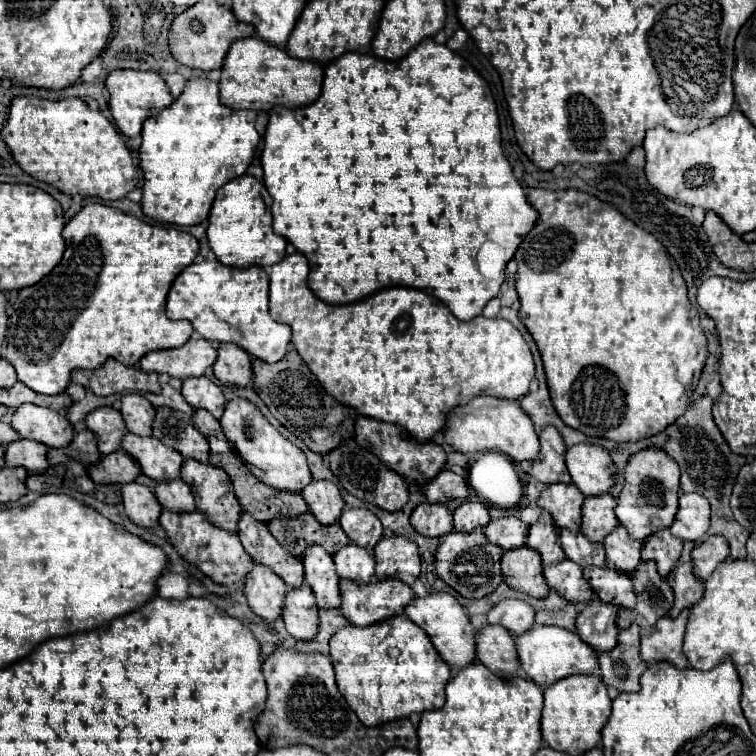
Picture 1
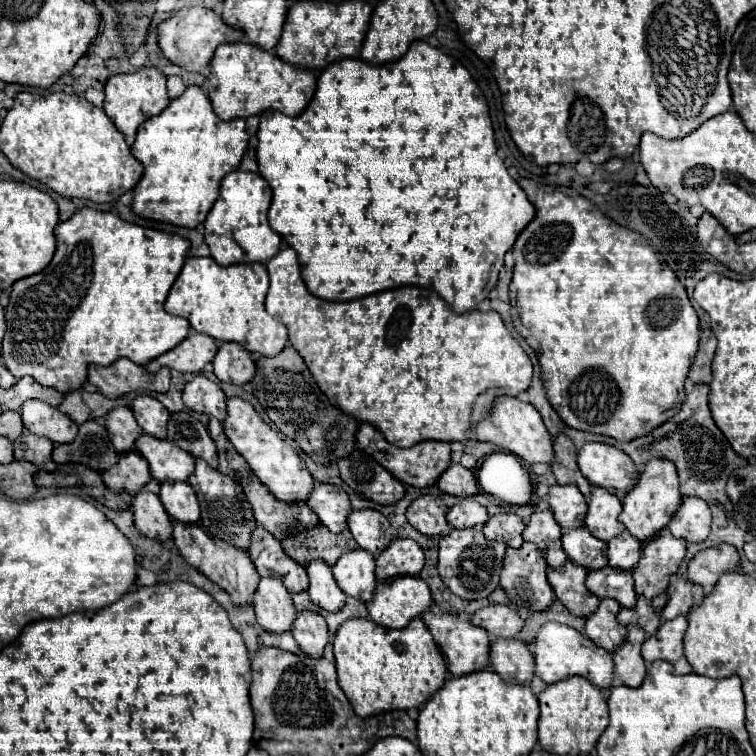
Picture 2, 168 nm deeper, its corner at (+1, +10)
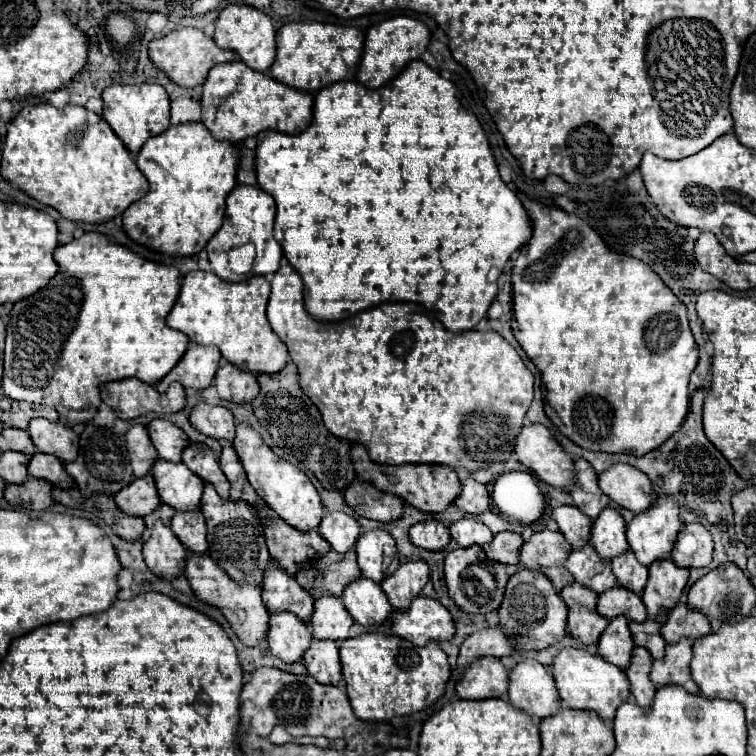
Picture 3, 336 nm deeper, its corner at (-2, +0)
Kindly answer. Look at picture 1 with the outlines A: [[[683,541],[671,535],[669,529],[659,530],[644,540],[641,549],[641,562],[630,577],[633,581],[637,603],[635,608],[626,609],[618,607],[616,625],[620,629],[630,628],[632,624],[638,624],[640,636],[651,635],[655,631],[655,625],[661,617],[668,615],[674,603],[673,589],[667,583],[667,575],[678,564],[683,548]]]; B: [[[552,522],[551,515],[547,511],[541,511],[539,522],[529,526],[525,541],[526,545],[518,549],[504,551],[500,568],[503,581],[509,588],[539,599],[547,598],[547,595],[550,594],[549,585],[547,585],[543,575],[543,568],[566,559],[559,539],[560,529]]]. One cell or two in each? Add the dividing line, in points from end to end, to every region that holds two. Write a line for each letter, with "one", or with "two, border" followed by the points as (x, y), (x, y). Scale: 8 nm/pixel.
A: two, border (641, 561), (651, 560), (656, 566), (658, 573), (665, 579)
B: two, border (525, 545), (539, 554), (544, 565)

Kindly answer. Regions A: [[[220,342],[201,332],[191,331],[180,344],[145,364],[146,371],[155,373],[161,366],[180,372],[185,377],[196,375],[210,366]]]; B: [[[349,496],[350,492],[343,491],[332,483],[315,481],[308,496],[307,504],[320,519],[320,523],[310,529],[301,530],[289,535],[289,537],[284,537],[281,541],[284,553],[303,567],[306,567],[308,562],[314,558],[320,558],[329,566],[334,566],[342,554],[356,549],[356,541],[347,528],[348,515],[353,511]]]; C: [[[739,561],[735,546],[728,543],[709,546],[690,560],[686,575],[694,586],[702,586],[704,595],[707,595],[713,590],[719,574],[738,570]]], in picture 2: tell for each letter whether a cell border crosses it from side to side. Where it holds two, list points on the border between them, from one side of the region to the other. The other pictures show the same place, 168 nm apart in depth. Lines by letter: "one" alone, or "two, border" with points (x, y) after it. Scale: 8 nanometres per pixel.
A: one
B: two, border (320, 523), (323, 523), (332, 532), (338, 532), (346, 527)
C: one

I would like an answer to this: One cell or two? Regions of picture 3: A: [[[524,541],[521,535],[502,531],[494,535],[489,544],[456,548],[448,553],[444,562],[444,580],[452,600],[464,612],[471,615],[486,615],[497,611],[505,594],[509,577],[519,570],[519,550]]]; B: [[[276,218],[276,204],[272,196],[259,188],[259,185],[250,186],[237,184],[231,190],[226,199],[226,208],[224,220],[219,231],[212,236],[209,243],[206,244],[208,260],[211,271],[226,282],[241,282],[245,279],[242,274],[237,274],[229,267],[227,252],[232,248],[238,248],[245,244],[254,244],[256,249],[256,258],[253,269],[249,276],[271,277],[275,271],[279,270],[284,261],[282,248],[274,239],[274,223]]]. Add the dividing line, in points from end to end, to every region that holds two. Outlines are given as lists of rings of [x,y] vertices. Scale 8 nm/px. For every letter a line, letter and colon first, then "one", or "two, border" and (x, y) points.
A: two, border (482, 546), (482, 551), (490, 559), (517, 565)
B: one

